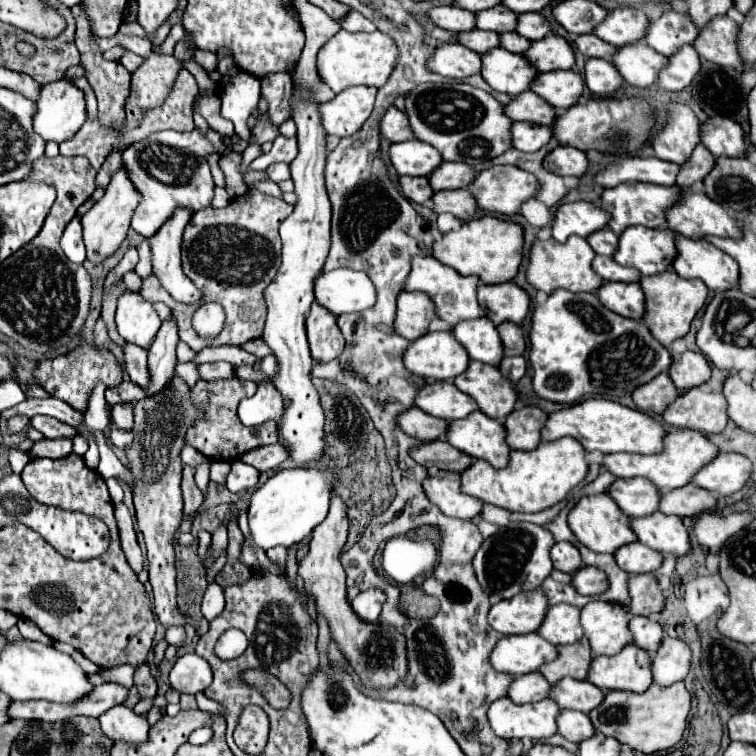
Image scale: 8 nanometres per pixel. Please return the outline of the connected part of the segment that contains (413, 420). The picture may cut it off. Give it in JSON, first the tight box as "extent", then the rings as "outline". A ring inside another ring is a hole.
{"extent":[396,406,446,442],"outline":[[[412,406],[406,412],[400,412],[400,416],[396,416],[396,424],[412,438],[420,440],[420,442],[430,442],[430,440],[438,440],[440,436],[446,434],[446,420],[434,418],[426,412],[422,412],[420,408]]]}

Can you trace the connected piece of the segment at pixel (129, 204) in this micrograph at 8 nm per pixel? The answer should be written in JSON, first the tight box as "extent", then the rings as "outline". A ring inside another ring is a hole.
{"extent":[84,168,140,264],"outline":[[[124,168],[118,170],[112,176],[112,182],[108,184],[106,194],[102,196],[102,200],[98,200],[84,214],[84,246],[86,246],[86,256],[88,256],[90,262],[100,264],[120,248],[120,244],[126,238],[126,232],[130,228],[130,218],[132,218],[138,202],[140,202],[140,194],[136,192],[132,182],[128,180]]]}

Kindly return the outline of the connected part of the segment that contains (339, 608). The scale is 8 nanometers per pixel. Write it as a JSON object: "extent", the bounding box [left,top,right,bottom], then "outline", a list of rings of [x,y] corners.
{"extent":[298,494,406,688],"outline":[[[338,494],[330,498],[330,512],[312,530],[310,550],[302,558],[298,574],[304,578],[306,592],[316,596],[318,610],[328,618],[330,634],[338,642],[340,650],[346,654],[348,662],[352,664],[354,672],[360,676],[362,684],[368,688],[390,688],[394,686],[406,672],[406,646],[404,638],[384,624],[372,626],[364,624],[352,610],[346,598],[346,574],[340,564],[340,552],[346,544],[348,536],[348,518],[346,518],[346,504]]]}

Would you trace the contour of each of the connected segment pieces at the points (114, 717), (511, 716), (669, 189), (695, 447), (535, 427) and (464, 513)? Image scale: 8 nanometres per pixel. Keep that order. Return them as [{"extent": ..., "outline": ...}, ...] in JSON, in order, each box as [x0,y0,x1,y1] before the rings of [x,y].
[{"extent":[98,704,148,744],"outline":[[[124,704],[106,710],[98,720],[102,724],[102,732],[114,742],[124,740],[132,744],[142,744],[148,738],[148,722]]]},{"extent":[488,698,560,740],"outline":[[[500,698],[488,708],[488,722],[496,736],[506,740],[544,740],[556,734],[556,716],[560,708],[554,700],[536,704],[514,704],[510,698]]]},{"extent":[600,182,680,234],"outline":[[[634,182],[634,184],[618,184],[614,188],[606,188],[600,196],[600,208],[606,210],[610,214],[610,222],[608,228],[616,234],[622,234],[626,228],[642,224],[646,228],[662,228],[666,226],[666,218],[664,218],[664,210],[674,204],[674,200],[678,200],[678,192],[680,188],[674,186],[656,186],[656,184],[644,184],[644,182]]]},{"extent":[602,430,718,490],"outline":[[[672,430],[664,436],[664,448],[658,454],[606,454],[602,458],[602,468],[606,468],[616,478],[634,478],[642,476],[648,478],[660,490],[674,490],[682,488],[690,482],[692,474],[708,464],[718,454],[718,448],[700,432],[696,430]]]},{"extent":[504,406,546,450],"outline":[[[522,406],[510,412],[504,420],[506,444],[512,450],[532,450],[540,442],[540,428],[546,422],[546,412],[538,406]]]},{"extent":[422,470,482,520],"outline":[[[440,470],[436,476],[428,476],[422,486],[428,500],[446,516],[470,520],[482,510],[482,500],[460,492],[460,476],[454,472]]]}]

